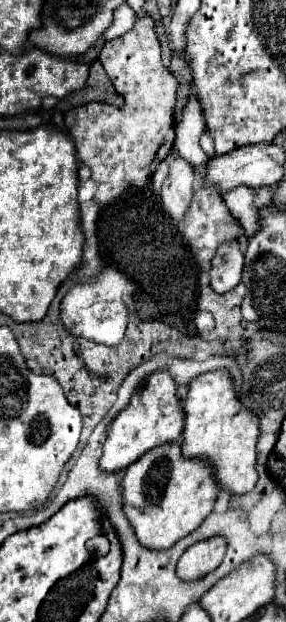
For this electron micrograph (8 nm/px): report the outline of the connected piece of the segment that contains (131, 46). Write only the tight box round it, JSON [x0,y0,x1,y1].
[66,16,178,204]

